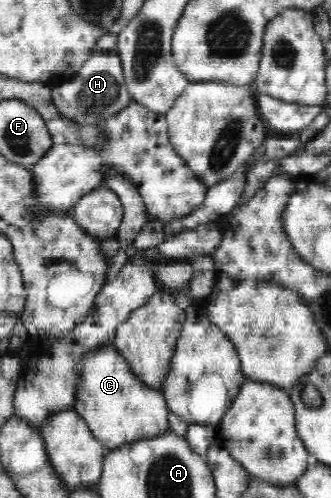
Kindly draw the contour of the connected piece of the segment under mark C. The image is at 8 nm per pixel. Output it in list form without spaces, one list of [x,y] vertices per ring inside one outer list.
[[[114,345],[99,349],[86,359],[73,409],[83,417],[92,434],[107,450],[153,438],[169,430],[167,414],[170,410],[164,396],[133,374],[127,360]]]

